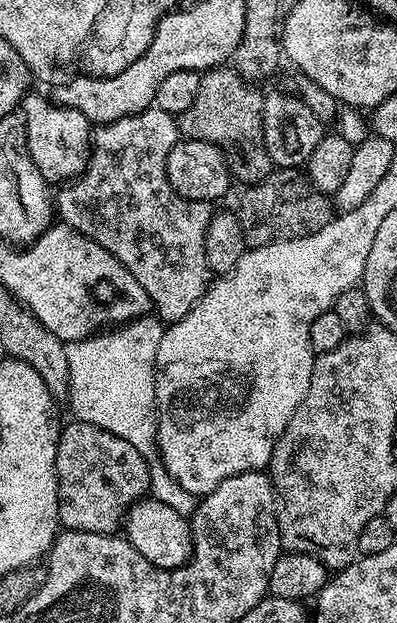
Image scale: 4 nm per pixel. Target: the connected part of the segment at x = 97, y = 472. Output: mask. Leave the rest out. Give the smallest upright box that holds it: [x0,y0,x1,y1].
[56,419,152,534]

